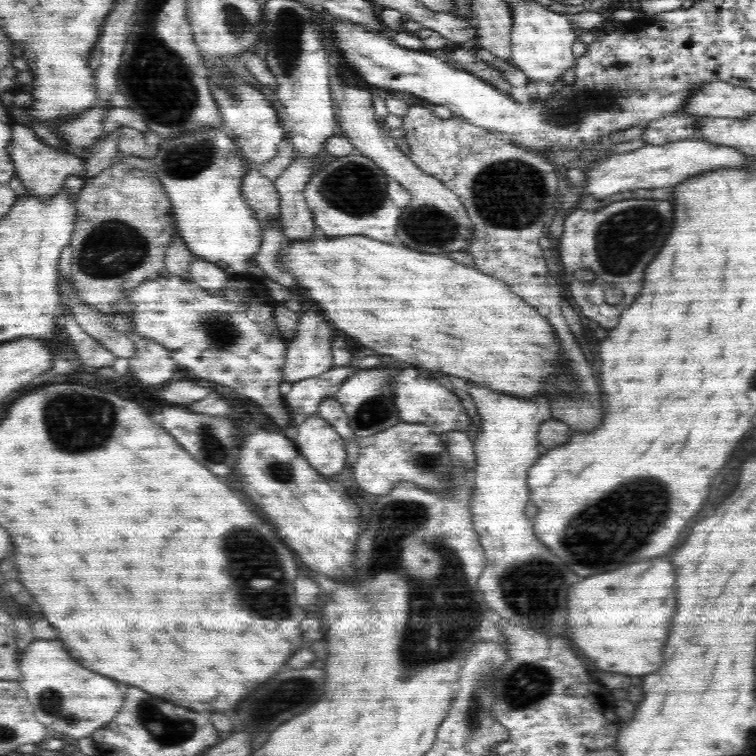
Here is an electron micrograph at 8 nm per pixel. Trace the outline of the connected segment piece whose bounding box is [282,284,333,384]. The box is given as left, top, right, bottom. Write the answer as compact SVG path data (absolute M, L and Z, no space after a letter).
M295 284L292 288L292 292L296 295L297 300L300 300L302 296L302 306L304 314L300 315L298 312L298 330L296 330L296 336L292 342L287 344L287 354L285 365L283 366L283 381L288 384L296 384L300 380L306 380L306 378L312 378L312 376L320 376L324 374L328 369L332 368L332 346L330 346L330 338L332 338L332 330L330 330L330 324L320 316L320 312L316 312L314 308L314 302L308 300L306 296L306 290L302 292L300 290L302 285Z

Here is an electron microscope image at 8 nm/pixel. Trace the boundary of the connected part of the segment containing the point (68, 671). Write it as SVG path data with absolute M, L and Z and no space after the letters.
M35 640L20 655L21 687L36 718L74 744L111 722L124 704L124 694L112 680L74 662L60 640Z

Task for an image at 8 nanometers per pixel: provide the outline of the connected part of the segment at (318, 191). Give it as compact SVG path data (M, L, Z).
M359 152L324 159L304 189L305 200L319 233L326 237L362 235L385 243L396 243L396 228L403 210L397 208L388 196L389 181L370 158Z

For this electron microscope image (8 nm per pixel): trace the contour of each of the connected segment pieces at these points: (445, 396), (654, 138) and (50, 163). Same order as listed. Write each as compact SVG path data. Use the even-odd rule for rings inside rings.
M408 368L398 374L392 382L394 388L394 404L398 410L400 421L412 424L424 424L437 435L444 435L450 431L468 431L471 419L467 410L462 406L461 400L454 392L448 392L436 380L424 376L420 370Z
M685 112L657 117L646 124L644 142L648 145L664 145L672 141L697 139L701 136L696 134L696 123L693 115Z
M12 124L12 141L9 147L10 157L14 164L16 176L23 182L26 190L38 200L48 200L56 196L69 176L84 176L86 162L84 159L76 158L71 153L65 153L59 148L47 146L44 141L27 126L27 124Z

